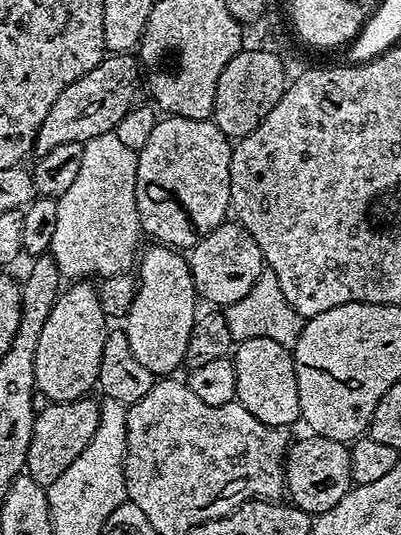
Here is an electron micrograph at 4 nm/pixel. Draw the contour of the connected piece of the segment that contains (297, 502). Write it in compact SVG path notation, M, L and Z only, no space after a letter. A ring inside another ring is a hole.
M308 434L305 440L291 445L286 453L284 467L286 496L295 507L313 517L321 516L326 510L334 510L342 498L353 488L350 468L350 448L345 441Z

